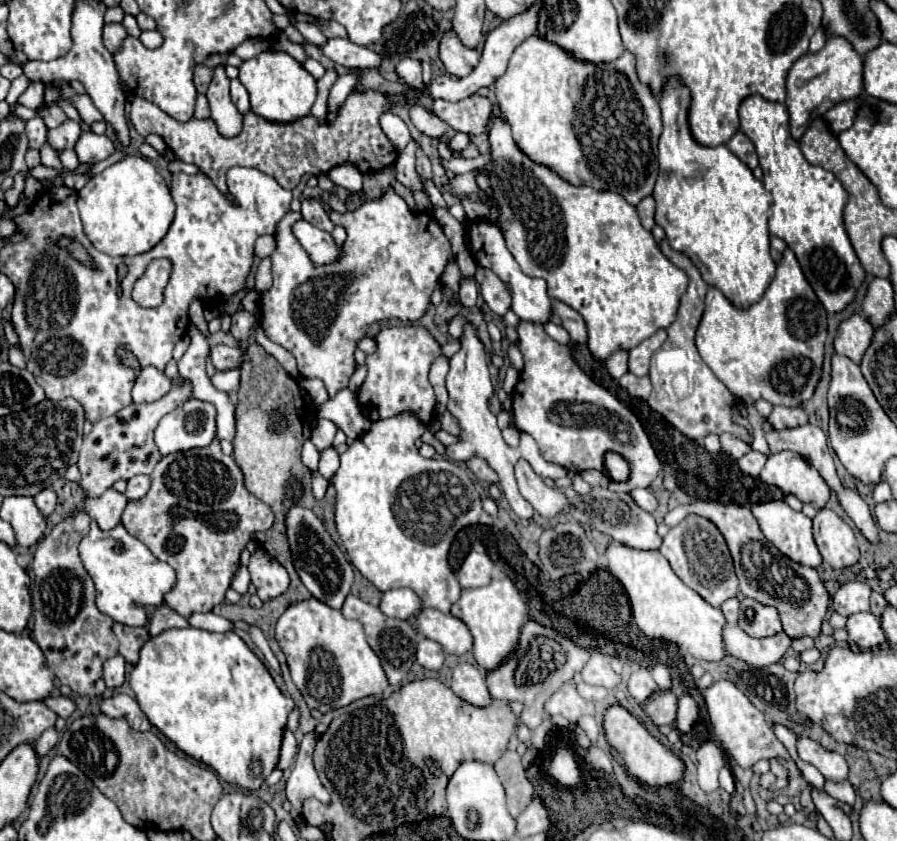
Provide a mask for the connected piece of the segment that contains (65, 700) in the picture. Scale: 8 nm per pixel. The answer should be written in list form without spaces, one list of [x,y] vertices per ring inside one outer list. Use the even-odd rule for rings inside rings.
[[[59,695],[59,697],[47,697],[47,699],[43,699],[43,703],[49,709],[53,709],[59,717],[63,717],[63,719],[67,719],[73,713],[73,709],[77,707],[73,697],[63,697],[63,695]]]

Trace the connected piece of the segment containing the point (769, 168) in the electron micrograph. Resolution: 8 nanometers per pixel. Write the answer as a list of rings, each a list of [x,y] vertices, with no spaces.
[[[749,95],[739,105],[739,119],[739,129],[757,149],[763,185],[773,195],[769,217],[771,235],[781,237],[795,251],[797,261],[823,307],[829,313],[843,311],[853,301],[855,291],[865,277],[843,227],[847,191],[833,173],[805,161],[799,143],[789,133],[789,113],[783,103],[771,103],[761,95]]]

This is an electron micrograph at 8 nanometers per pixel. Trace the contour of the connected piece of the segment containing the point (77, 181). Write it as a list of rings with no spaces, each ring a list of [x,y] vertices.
[[[66,175],[64,179],[64,184],[69,188],[75,189],[76,191],[81,190],[89,181],[90,177],[87,175]]]

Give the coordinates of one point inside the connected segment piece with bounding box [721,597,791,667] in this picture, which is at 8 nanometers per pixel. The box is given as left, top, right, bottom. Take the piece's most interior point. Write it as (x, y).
(758, 652)

